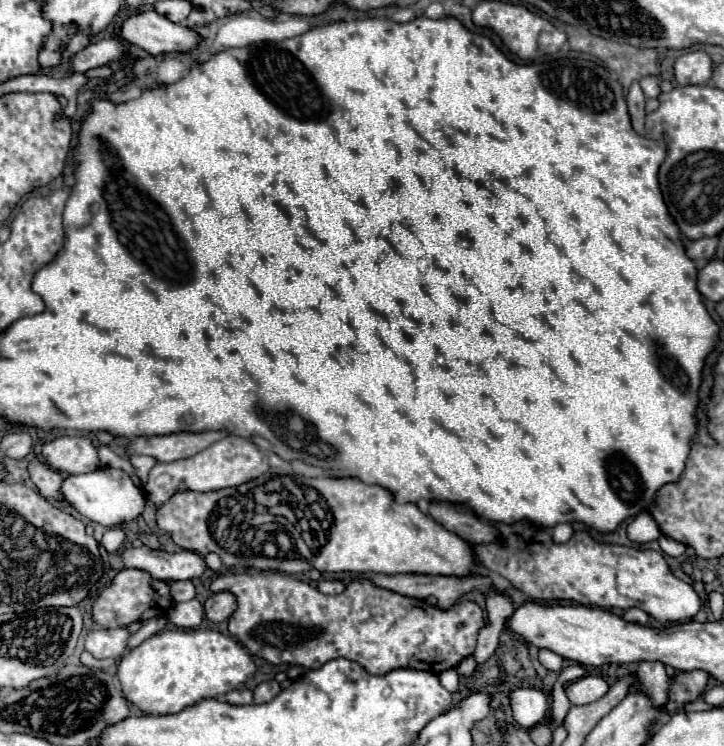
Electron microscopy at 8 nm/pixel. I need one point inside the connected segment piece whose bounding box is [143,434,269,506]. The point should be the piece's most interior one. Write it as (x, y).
(234, 460)

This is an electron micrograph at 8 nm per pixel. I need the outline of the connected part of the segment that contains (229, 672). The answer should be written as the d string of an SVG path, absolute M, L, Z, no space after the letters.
M163 630L129 650L117 666L123 696L151 716L175 714L203 698L241 688L253 672L253 658L233 638L217 630Z

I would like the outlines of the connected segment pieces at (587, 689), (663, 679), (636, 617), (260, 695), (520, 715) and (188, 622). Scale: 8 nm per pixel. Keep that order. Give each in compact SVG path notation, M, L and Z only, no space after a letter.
M583 676L571 684L567 684L565 694L571 704L583 706L599 700L609 690L607 682L601 676Z
M641 662L637 668L637 678L639 678L641 690L651 696L657 708L661 708L667 700L667 688L669 688L669 676L665 672L665 664Z
M629 608L625 614L623 614L623 618L627 620L627 622L635 622L635 624L647 624L647 620L649 620L649 614L645 614L643 610L639 610L639 608Z
M275 680L261 682L261 684L255 688L255 704L263 704L263 702L273 700L281 690L279 682L275 682Z
M515 688L509 692L511 710L517 724L533 728L549 712L549 700L539 688Z
M199 600L173 604L167 612L167 620L179 628L199 628L203 620L203 606L199 604Z

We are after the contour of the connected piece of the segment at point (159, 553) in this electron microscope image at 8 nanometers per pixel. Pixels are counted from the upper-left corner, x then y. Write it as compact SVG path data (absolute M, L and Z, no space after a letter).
M147 546L119 550L123 564L127 568L139 568L149 572L159 580L193 580L205 572L205 562L199 554L183 550L179 554L169 554L163 550L153 550Z

